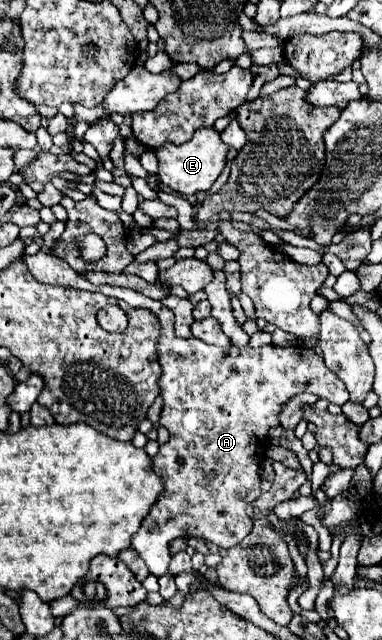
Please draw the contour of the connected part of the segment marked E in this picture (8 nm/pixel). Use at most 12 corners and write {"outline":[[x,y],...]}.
{"outline":[[214,128],[154,152],[162,186],[180,194],[208,190],[228,146]]}

